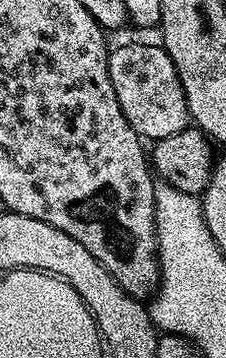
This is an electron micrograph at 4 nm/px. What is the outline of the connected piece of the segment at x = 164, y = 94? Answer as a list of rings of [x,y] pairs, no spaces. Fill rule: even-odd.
[[[122,44],[108,56],[110,77],[120,110],[124,110],[124,118],[132,130],[150,142],[168,138],[168,134],[180,134],[180,130],[192,124],[176,66],[165,48],[154,44]]]

